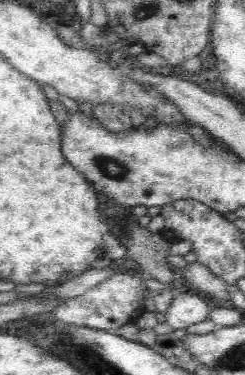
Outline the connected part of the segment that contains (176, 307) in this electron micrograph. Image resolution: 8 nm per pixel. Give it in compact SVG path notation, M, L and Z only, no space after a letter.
M192 290L185 293L177 291L164 313L165 323L173 330L185 329L189 325L204 321L208 313L208 303L197 297Z

